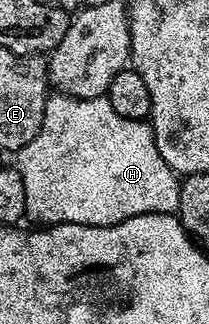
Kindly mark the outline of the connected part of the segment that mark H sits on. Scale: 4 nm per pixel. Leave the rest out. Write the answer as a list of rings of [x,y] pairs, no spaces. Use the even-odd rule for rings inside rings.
[[[51,93],[47,96],[45,105],[45,117],[41,121],[41,129],[29,145],[25,145],[17,152],[17,166],[21,173],[21,181],[25,181],[25,209],[26,218],[36,219],[39,225],[54,225],[57,223],[76,223],[77,225],[93,225],[94,227],[108,227],[117,225],[129,217],[141,217],[149,213],[158,215],[175,215],[179,209],[179,185],[180,176],[175,174],[174,169],[165,165],[165,157],[157,153],[155,134],[150,122],[141,119],[126,119],[121,117],[113,109],[113,105],[105,97],[98,99],[75,99],[72,95],[60,95]]]

